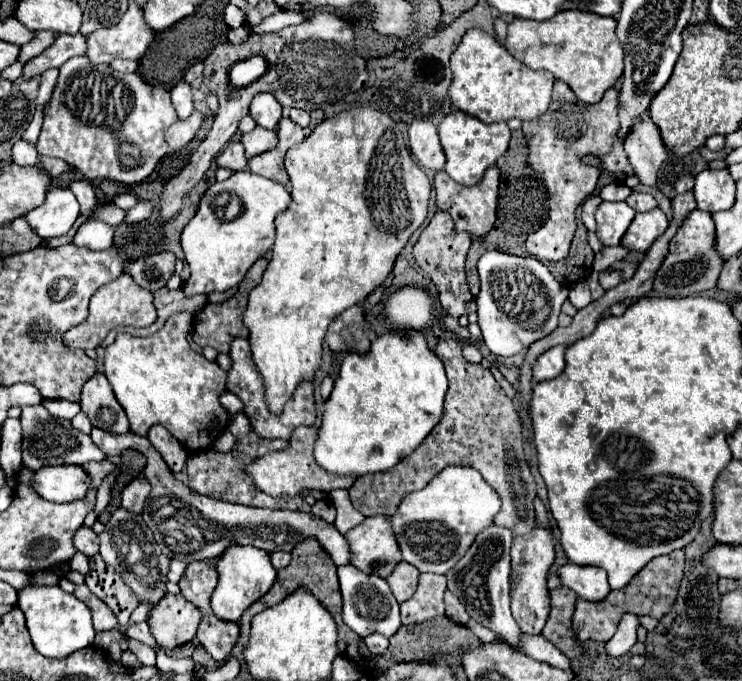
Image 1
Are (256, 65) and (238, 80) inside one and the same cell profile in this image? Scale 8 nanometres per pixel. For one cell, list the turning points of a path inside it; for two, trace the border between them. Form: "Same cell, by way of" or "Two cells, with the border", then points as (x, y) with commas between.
Same cell, by way of (247, 71)

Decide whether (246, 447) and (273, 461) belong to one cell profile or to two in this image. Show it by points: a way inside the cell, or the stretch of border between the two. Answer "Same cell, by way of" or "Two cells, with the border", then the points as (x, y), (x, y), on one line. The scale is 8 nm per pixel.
Two cells, with the border (288, 441), (288, 445), (283, 450), (268, 452), (256, 458), (251, 464), (244, 466), (245, 475), (250, 476), (255, 483)

